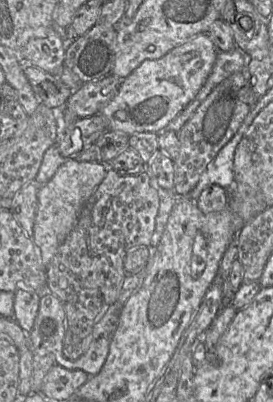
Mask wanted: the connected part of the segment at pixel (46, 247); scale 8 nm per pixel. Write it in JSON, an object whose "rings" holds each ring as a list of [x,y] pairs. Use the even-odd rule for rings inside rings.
{"rings":[[[66,158],[54,176],[40,186],[32,240],[39,249],[42,263],[46,268],[76,225],[84,205],[104,179],[107,169],[108,166],[102,162]]]}

